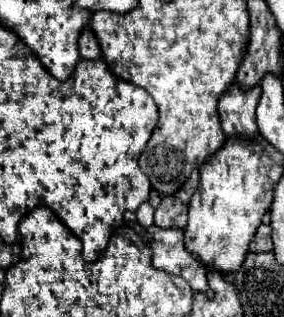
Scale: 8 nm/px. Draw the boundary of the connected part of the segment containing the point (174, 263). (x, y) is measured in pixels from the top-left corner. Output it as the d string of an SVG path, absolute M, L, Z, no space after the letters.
M149 228L151 234L151 250L153 250L153 266L183 276L189 286L195 292L205 292L207 296L213 296L211 288L207 286L205 268L197 264L197 260L185 250L183 244L183 229L180 228Z

